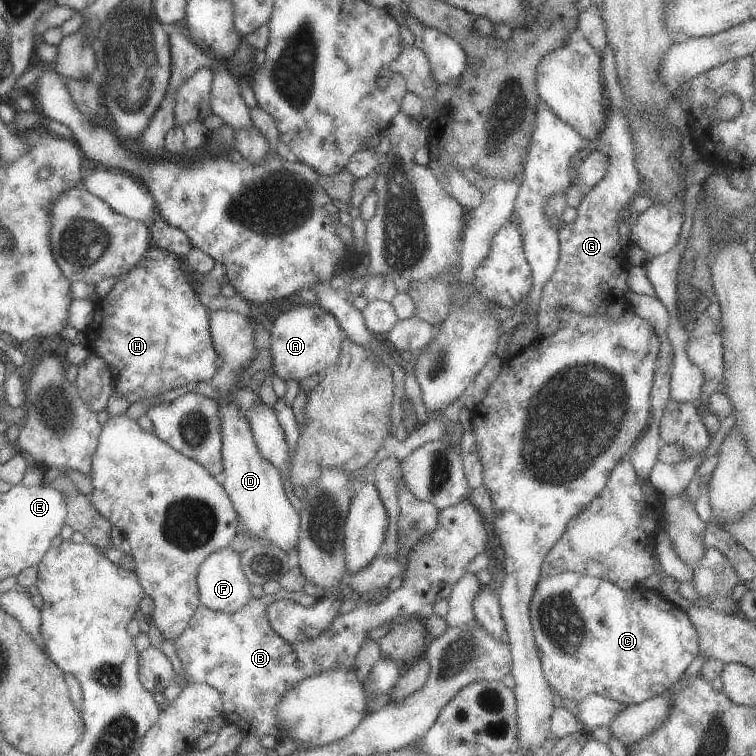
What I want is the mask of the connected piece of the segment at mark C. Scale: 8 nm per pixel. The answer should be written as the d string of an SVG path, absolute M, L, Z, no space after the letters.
M565 570L555 575L540 576L539 580L537 580L537 584L535 584L530 602L528 603L528 614L535 649L537 650L540 668L545 682L549 684L551 691L555 691L561 699L567 699L571 703L577 703L577 700L581 700L581 698L589 694L599 694L607 699L619 702L622 706L644 702L657 695L664 694L673 682L677 682L677 680L681 678L685 670L689 667L689 664L699 655L699 636L685 612L679 609L675 604L669 602L669 600L665 600L657 590L646 589L642 586L624 590L607 580L586 576L585 574L578 574L571 570Z

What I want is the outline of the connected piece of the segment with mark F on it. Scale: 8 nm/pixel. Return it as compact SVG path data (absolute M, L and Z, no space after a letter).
M229 545L211 552L203 560L197 568L195 583L200 606L221 614L233 614L233 612L241 610L245 604L249 604L249 598L252 597L250 585L247 584L245 576L241 574L239 554L232 550Z

